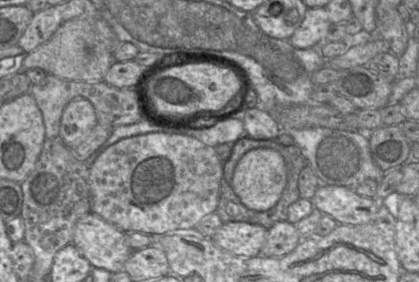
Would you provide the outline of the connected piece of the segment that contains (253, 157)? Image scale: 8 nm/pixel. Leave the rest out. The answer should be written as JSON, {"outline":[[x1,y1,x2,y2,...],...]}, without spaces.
{"outline":[[256,148,247,152,237,163,231,187,241,203,255,211,271,209,279,201,287,184,285,159,275,149]]}

